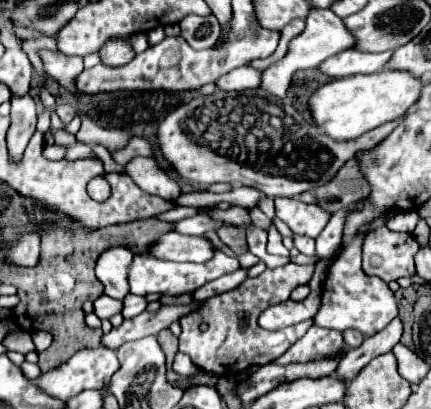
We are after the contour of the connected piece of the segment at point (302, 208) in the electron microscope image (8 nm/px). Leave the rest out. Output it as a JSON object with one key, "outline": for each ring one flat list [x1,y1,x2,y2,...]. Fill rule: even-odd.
{"outline":[[277,197,275,213,283,223,287,223,287,227,295,235,307,237,317,237,332,216,329,211,321,211,315,204,304,203,291,197]]}

